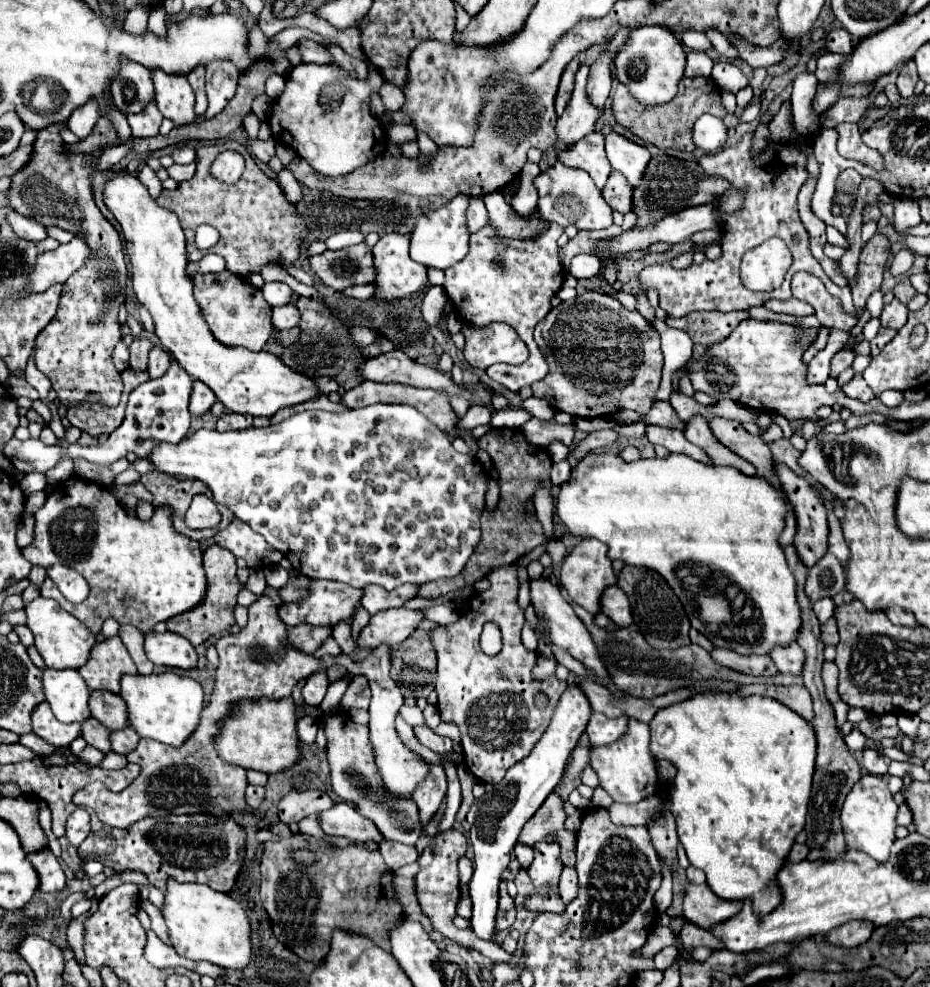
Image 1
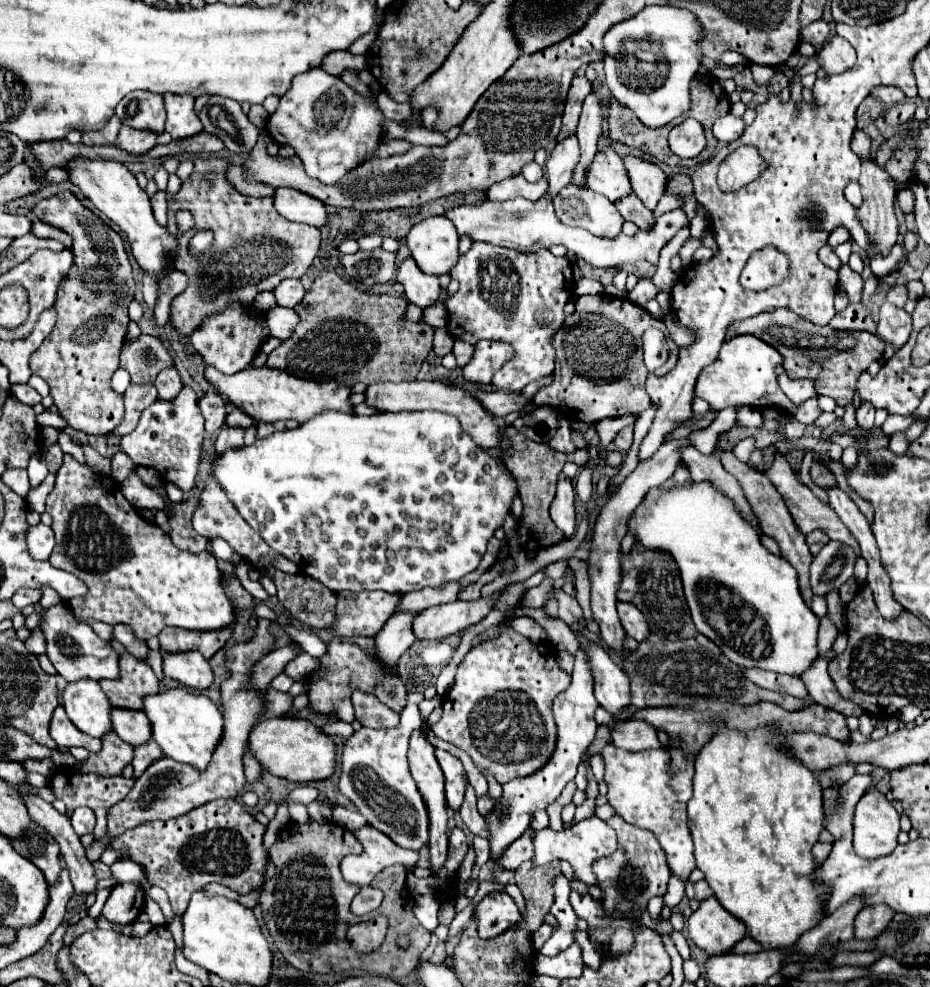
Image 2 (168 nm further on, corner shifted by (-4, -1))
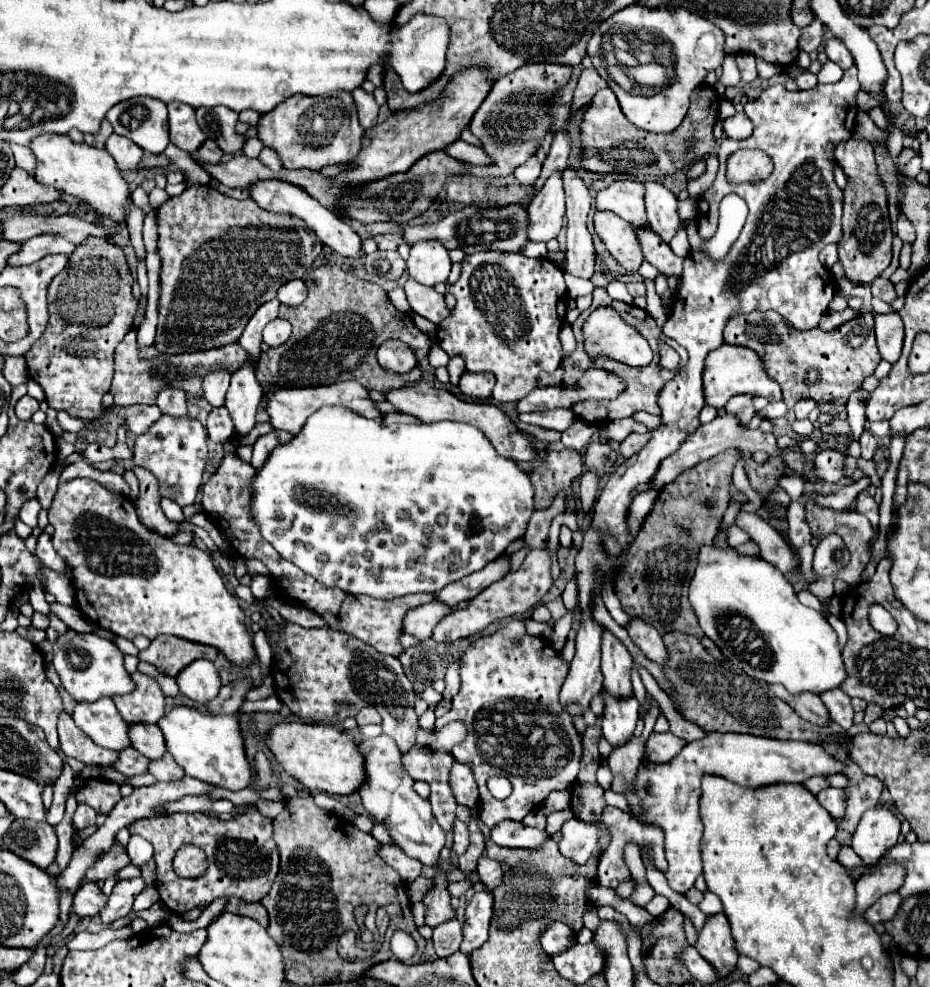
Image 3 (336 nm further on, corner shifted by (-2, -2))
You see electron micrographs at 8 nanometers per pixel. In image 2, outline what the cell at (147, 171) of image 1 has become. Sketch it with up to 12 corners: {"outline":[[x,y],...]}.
{"outline":[[165,192],[151,198],[153,216],[161,226],[167,226]]}

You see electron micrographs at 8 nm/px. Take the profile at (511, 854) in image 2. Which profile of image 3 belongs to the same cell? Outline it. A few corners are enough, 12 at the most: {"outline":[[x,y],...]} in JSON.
{"outline":[[481,857],[477,873],[493,891],[503,881],[503,865]]}

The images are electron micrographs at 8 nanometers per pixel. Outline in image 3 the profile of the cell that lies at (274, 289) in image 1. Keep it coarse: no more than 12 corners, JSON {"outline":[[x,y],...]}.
{"outline":[[301,279],[285,283],[277,299],[283,305],[301,305],[307,289]]}

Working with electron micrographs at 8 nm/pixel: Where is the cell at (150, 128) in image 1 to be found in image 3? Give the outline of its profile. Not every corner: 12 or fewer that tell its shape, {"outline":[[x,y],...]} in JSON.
{"outline":[[117,133],[105,149],[121,171],[135,169],[145,151]]}

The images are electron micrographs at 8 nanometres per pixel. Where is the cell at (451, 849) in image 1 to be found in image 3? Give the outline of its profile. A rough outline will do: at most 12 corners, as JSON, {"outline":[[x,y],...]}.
{"outline":[[455,819],[453,851],[463,855],[469,847],[467,825]]}

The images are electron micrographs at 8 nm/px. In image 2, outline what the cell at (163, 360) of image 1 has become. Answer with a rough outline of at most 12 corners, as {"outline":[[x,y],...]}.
{"outline":[[177,370],[155,380],[159,400],[173,400],[183,388]]}

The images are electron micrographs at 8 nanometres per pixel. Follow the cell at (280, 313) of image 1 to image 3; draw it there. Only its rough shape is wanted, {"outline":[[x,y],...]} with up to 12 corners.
{"outline":[[273,319],[263,329],[269,347],[285,343],[291,335],[287,319]]}

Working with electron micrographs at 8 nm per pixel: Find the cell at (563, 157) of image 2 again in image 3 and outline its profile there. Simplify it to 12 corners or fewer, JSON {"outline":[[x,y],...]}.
{"outline":[[561,171],[529,203],[529,241],[561,231],[565,191]]}

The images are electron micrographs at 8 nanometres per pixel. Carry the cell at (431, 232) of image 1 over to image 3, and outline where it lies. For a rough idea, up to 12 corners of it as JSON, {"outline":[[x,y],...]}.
{"outline":[[439,239],[411,245],[407,271],[423,285],[447,281],[451,259]]}

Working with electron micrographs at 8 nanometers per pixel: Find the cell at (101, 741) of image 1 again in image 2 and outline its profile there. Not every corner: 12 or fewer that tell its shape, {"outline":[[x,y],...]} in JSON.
{"outline":[[115,732],[103,750],[77,764],[77,772],[119,776],[133,760],[133,746]]}

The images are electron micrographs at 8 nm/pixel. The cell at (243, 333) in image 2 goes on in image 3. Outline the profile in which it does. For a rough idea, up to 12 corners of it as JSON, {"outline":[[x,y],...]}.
{"outline":[[205,373],[203,397],[213,407],[223,405],[231,373]]}

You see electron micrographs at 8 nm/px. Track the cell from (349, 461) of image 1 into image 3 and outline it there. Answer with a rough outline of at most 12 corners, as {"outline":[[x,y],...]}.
{"outline":[[325,405],[251,517],[327,587],[435,593],[523,537],[473,425]]}

